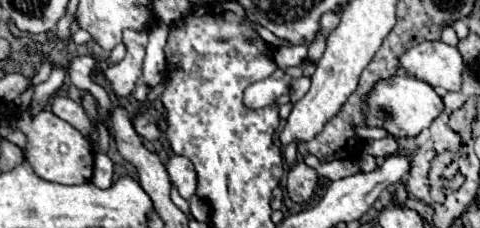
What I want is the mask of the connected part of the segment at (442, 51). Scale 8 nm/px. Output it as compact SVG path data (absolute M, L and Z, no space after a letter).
M441 40L413 46L399 58L399 68L403 68L409 76L431 84L433 88L461 88L463 58L455 46L443 44Z

